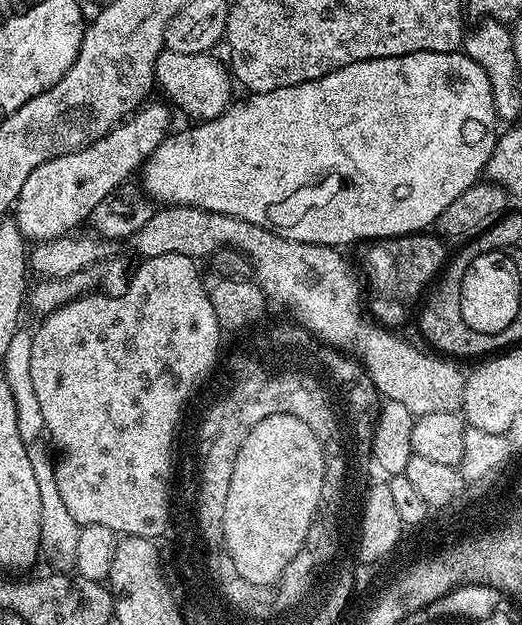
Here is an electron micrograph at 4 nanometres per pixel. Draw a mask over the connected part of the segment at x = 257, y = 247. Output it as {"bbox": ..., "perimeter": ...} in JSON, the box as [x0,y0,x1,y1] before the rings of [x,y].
{"bbox":[134,205,465,418],"perimeter":[[[170,205],[167,207],[157,208],[155,212],[153,212],[150,223],[146,223],[146,227],[142,227],[142,231],[138,231],[136,233],[134,244],[136,244],[137,251],[141,253],[139,256],[144,259],[157,257],[158,255],[186,255],[193,259],[201,259],[200,257],[208,259],[211,258],[212,252],[218,247],[236,249],[239,253],[244,253],[248,256],[250,269],[254,274],[256,284],[259,285],[261,291],[264,292],[265,298],[267,298],[269,302],[277,301],[282,308],[289,309],[289,311],[296,316],[293,318],[295,318],[300,325],[305,327],[308,332],[316,338],[316,340],[323,342],[325,345],[329,345],[334,349],[341,351],[352,351],[352,348],[356,345],[356,351],[354,351],[355,356],[358,358],[360,364],[364,366],[364,369],[373,381],[374,387],[376,387],[377,391],[380,393],[381,398],[402,403],[415,418],[421,417],[422,415],[434,415],[438,411],[446,411],[447,413],[450,413],[461,408],[464,399],[465,374],[463,372],[460,373],[460,369],[458,367],[460,365],[457,364],[455,360],[445,359],[443,356],[437,355],[435,352],[425,351],[426,353],[423,353],[422,350],[415,349],[410,342],[403,341],[403,339],[399,337],[399,332],[393,331],[391,328],[387,328],[377,323],[367,312],[363,311],[363,313],[360,313],[360,289],[362,293],[362,285],[360,281],[360,285],[356,282],[356,273],[352,270],[351,263],[348,262],[342,254],[340,254],[343,252],[341,252],[339,248],[330,245],[315,245],[314,243],[302,243],[301,241],[295,241],[294,239],[286,239],[282,235],[272,232],[270,229],[263,229],[254,223],[246,223],[246,219],[238,219],[237,217],[231,217],[230,215],[222,215],[221,213],[215,213],[214,211],[206,211],[205,209],[194,207],[193,205]]]}

